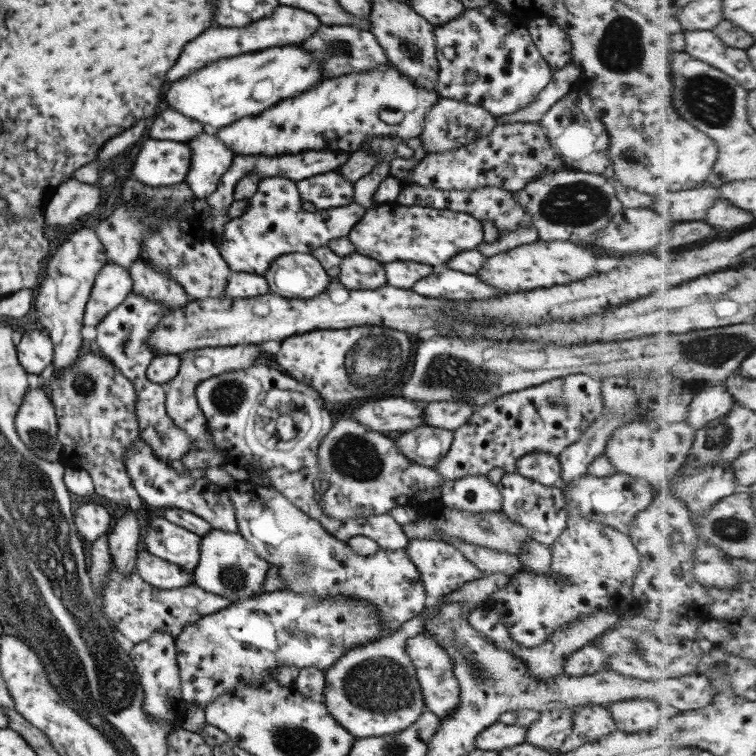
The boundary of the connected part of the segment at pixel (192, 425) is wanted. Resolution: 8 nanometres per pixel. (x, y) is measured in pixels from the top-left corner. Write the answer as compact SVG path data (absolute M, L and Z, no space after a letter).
M244 344L232 345L232 346L226 346L226 347L220 346L220 347L214 347L214 348L203 348L202 350L193 349L192 351L186 351L186 352L183 352L181 355L179 355L179 357L181 358L181 365L180 365L178 374L172 380L170 380L170 382L165 384L165 391L166 391L165 408L166 408L166 412L168 412L168 416L170 416L170 418L172 418L172 422L174 422L174 424L176 424L176 426L178 426L178 428L180 428L181 430L184 430L184 432L186 432L186 434L188 434L188 438L190 438L190 440L192 440L192 447L194 449L216 450L216 451L220 451L223 454L223 456L226 455L226 452L224 452L222 450L218 450L218 447L216 447L216 443L212 443L212 437L210 437L210 432L209 432L206 417L204 416L202 410L200 410L200 406L199 406L198 400L196 398L196 386L198 386L198 383L200 383L200 382L202 382L202 381L204 381L212 376L220 375L224 372L228 372L228 371L246 369L246 368L250 367L250 365L254 365L254 361L261 355L260 354L260 352L261 352L260 346L261 346L261 344L247 344L247 346L245 346Z

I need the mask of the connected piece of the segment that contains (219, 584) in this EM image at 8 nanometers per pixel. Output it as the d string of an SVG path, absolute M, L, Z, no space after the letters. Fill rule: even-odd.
M213 529L200 540L200 557L193 572L193 583L206 592L230 599L232 604L264 592L263 581L270 569L271 564L257 556L242 535Z

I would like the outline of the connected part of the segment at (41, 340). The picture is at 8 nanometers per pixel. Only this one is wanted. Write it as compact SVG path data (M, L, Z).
M30 330L24 333L17 348L17 357L26 373L40 375L53 362L52 339L44 330Z

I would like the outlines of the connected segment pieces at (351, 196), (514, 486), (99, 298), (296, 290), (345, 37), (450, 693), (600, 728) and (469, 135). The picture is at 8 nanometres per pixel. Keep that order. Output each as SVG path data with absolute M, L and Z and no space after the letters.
M337 171L317 175L297 182L303 200L311 202L317 209L330 209L355 202L355 184Z
M505 473L499 484L499 491L502 495L501 512L508 517L512 523L522 526L530 539L550 547L559 538L567 526L567 514L565 506L567 500L557 484L548 486L540 484L520 473Z
M107 263L96 275L90 298L86 303L83 326L97 324L112 310L120 306L132 293L132 277L129 269Z
M312 253L279 256L263 275L270 292L289 299L318 296L334 281Z
M321 24L318 31L309 40L298 46L310 50L315 58L323 64L325 79L344 76L352 72L372 71L390 64L385 51L371 31L362 31L360 28L354 28L348 24L340 26Z
M420 633L406 640L406 653L412 660L414 669L418 672L420 688L427 710L432 711L439 718L446 718L452 714L452 710L460 704L460 687L454 678L454 671L451 668L451 659L441 648L434 637Z
M602 705L574 707L572 732L562 743L559 753L563 755L616 730L616 723L606 707Z
M442 97L435 106L431 107L427 118L424 119L422 133L417 137L418 140L422 140L425 154L438 154L438 152L467 146L476 138L489 135L496 125L496 117L489 114L484 108Z

